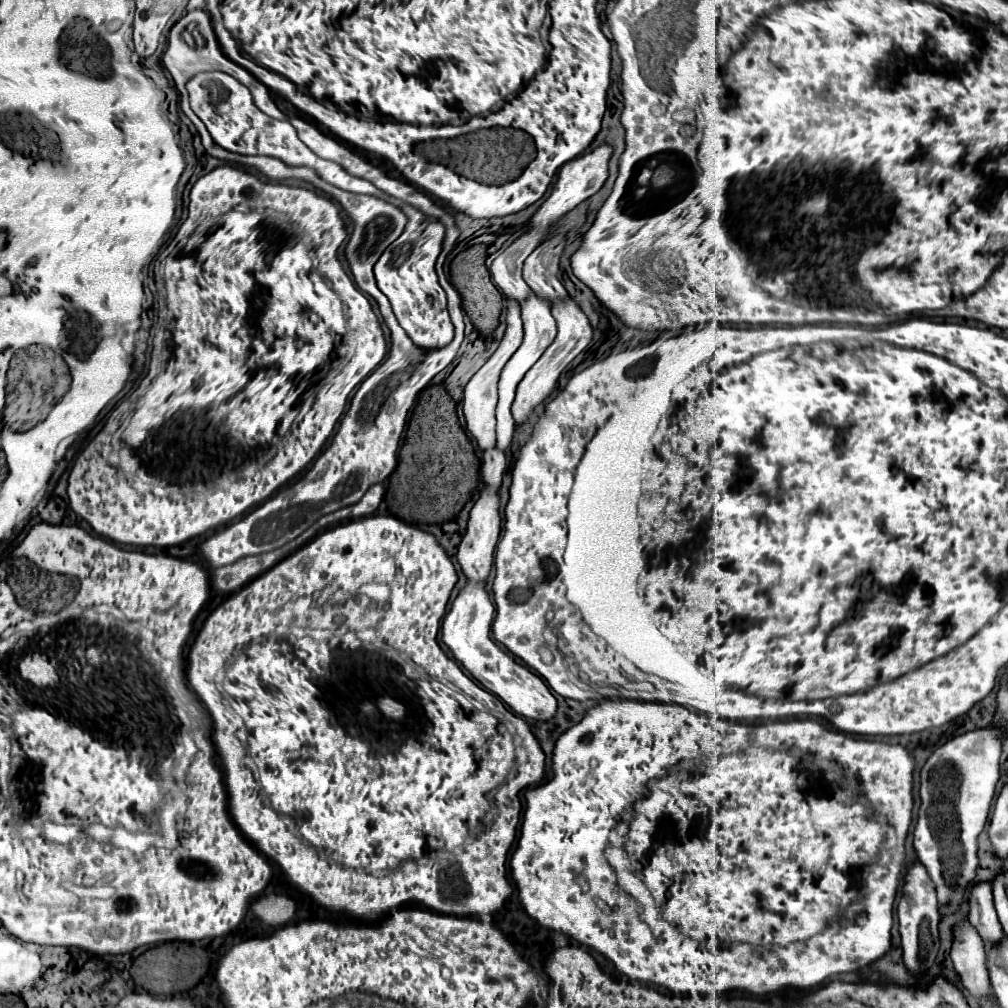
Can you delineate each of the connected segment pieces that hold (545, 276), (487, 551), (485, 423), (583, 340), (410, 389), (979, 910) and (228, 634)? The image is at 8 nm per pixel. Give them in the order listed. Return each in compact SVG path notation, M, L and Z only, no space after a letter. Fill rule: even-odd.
M556 235L540 243L524 261L524 279L530 289L550 305L568 297L564 285L558 281L558 263L564 251L564 235Z
M484 491L480 499L474 503L474 507L470 509L468 525L462 535L458 555L456 555L460 571L466 577L466 583L478 583L488 577L494 551L496 551L496 543L498 543L498 535L500 535L500 497L498 497L498 491L496 493Z
M510 299L506 301L506 307L508 307L508 327L506 327L506 333L504 333L504 339L500 341L500 347L496 349L496 353L476 371L476 375L470 379L470 383L466 385L464 389L464 401L462 401L462 411L464 411L464 417L466 417L466 433L468 437L474 441L478 453L486 451L486 449L492 449L496 439L494 439L494 407L496 407L496 401L498 401L498 377L500 377L500 371L502 367L508 363L508 359L514 355L514 351L520 347L522 343L522 319L520 319L520 307L516 303L510 303Z
M566 299L564 303L558 303L552 307L552 315L558 323L558 335L554 339L554 343L544 351L542 359L538 359L538 363L524 375L522 383L516 389L516 399L512 403L512 417L516 427L520 427L522 423L526 423L526 419L530 417L530 413L542 405L548 395L554 391L558 377L562 375L562 371L588 347L588 343L592 341L592 327L586 319L586 315L578 309L578 305L572 299Z
M348 259L348 263L350 263L350 271L358 289L362 289L364 293L372 295L378 301L384 323L392 331L392 351L384 359L382 367L378 367L378 371L374 371L358 387L334 435L334 441L316 459L316 463L312 463L312 467L296 483L280 489L276 495L260 503L256 509L252 509L248 515L244 515L236 523L230 523L224 529L218 529L212 537L208 537L200 545L200 551L204 559L212 565L212 569L230 565L248 555L260 555L260 553L278 549L286 545L288 541L296 539L322 515L334 513L342 507L358 503L372 483L384 483L388 475L396 469L398 449L400 449L400 441L408 421L408 413L414 407L418 393L430 383L430 379L438 371L448 367L458 353L458 347L464 339L464 317L466 317L460 295L448 295L448 311L456 327L454 341L448 347L438 351L422 351L410 341L406 331L398 325L392 313L390 301L378 289L374 271L372 271L374 263L358 263L358 259Z
M976 883L970 891L970 925L984 939L984 949L998 947L1002 939L1002 927L996 919L996 909L992 905L992 887L990 883Z
M387 514L387 515L371 515L371 516L368 516L368 517L362 517L362 519L356 519L356 521L350 521L350 523L344 523L344 525L338 525L338 527L332 527L332 529L328 529L328 531L324 531L324 533L320 533L320 535L318 535L318 537L314 537L314 539L312 539L312 541L308 541L308 543L306 543L306 545L304 545L304 547L300 547L300 549L296 549L296 551L294 551L294 553L292 553L292 555L288 555L288 557L286 557L286 559L282 559L282 561L280 561L280 563L276 563L276 565L274 565L274 567L272 567L272 569L268 569L268 571L266 571L266 573L262 573L262 575L260 575L260 577L256 577L256 579L254 579L254 581L252 581L252 583L248 583L248 585L246 585L246 587L242 587L242 589L240 589L240 591L238 591L238 593L234 593L234 595L232 595L232 597L230 597L230 599L226 599L226 601L224 601L224 603L222 603L222 605L220 605L220 607L218 607L218 609L216 609L216 611L212 611L212 613L210 613L210 617L208 617L208 619L206 619L206 621L204 621L204 625L202 625L202 629L200 629L200 633L198 633L198 635L196 635L196 639L194 639L194 643L192 643L192 647L190 647L190 653L188 653L188 669L186 669L186 675L188 675L188 683L190 683L190 689L192 689L192 691L194 691L194 693L196 693L196 695L198 695L198 697L200 697L200 701L202 701L202 703L204 703L204 705L206 705L206 709L208 709L208 713L210 713L210 715L212 715L212 719L214 719L214 732L213 732L213 737L212 737L212 738L213 738L213 741L214 741L214 743L216 743L216 749L218 749L218 755L220 755L220 763L222 763L222 767L224 767L224 773L226 773L226 790L227 790L227 793L230 793L230 810L229 810L229 811L230 811L230 813L231 813L231 814L230 814L230 815L231 815L231 817L234 817L234 819L236 819L236 823L238 823L238 827L240 827L240 829L242 829L242 833L244 833L244 835L246 835L246 837L248 837L248 839L250 839L250 841L252 841L252 843L254 843L254 845L256 845L256 847L258 847L258 849L260 849L260 851L262 851L262 853L264 853L264 855L268 855L268 857L270 857L270 859L272 859L272 861L276 861L276 863L278 863L278 865L280 865L280 867L282 867L282 869L284 869L284 873L286 873L286 875L288 875L288 879L290 879L290 881L292 881L292 883L294 883L294 885L296 885L296 887L300 887L300 889L302 889L302 891L304 891L304 893L308 893L308 895L310 895L310 897L314 897L314 899L316 899L316 903L320 903L320 905L322 905L322 907L326 907L326 909L330 909L330 911L336 911L336 913L346 913L346 915L348 915L348 917L354 917L354 919L364 919L364 921L376 921L376 919L380 919L380 917L384 917L384 915L388 915L388 913L390 913L390 911L392 911L392 909L398 909L398 907L402 907L402 905L408 905L408 903L410 903L410 905L414 905L414 903L416 903L416 905L422 905L422 907L426 907L426 909L432 909L432 911L438 911L438 913L446 913L446 915L458 915L458 917L468 917L468 915L482 915L482 913L494 913L494 911L498 911L498 909L500 909L500 907L502 907L502 905L504 905L504 901L506 901L506 899L508 899L508 897L510 897L510 895L512 895L512 891L514 891L514 887L512 887L512 883L510 883L510 881L508 881L508 877L506 877L506 859L508 859L508 851L510 851L510 845L512 845L512 841L514 841L514 835L516 835L516 825L518 825L518 819L520 819L520 809L522 809L522 803L520 803L520 797L518 797L518 793L520 793L520 791L522 791L522 789L524 789L524 787L528 787L528 785L532 785L532 783L538 783L538 781L540 781L540 779L542 779L542 775L544 775L544 753L542 753L542 749L540 749L540 745L538 745L538 741L536 741L536 739L534 739L534 735L532 735L532 733L530 733L530 729L528 729L528 725L526 725L526 723L524 723L524 721L522 721L522 719L520 719L520 716L518 716L518 715L516 715L516 714L514 714L514 713L510 713L510 709L509 709L509 708L507 708L507 707L506 707L506 706L505 706L505 705L504 705L504 704L503 704L503 702L502 702L502 701L501 701L501 700L500 700L500 699L498 699L498 697L497 697L497 696L495 696L495 695L491 695L491 693L490 693L490 692L488 692L488 691L484 691L484 689L483 689L483 688L482 688L482 687L478 687L478 685L476 685L476 683L474 683L474 681L472 681L472 679L470 679L470 677L468 677L468 675L466 675L466 673L464 673L464 671L462 671L462 669L460 669L460 667L458 667L458 663L456 663L456 661L452 661L452 659L450 659L450 657L448 657L448 655L446 655L446 653L444 653L444 651L442 651L442 647L440 647L440 645L438 645L438 629L440 629L440 621L442 621L442 617L444 617L444 613L446 613L446 603L448 603L448 597L450 597L450 591L452 591L452 589L454 589L454 585L456 585L456 581L458 581L458 573L456 573L456 569L454 569L454 565L452 565L452 561L450 561L450 557L448 557L448 553L446 553L446 551L444 551L444 549L442 549L442 547L440 547L440 545L438 545L438 541L436 541L436 537L434 537L434 535L430 535L430 533L426 533L426 531L422 531L422 529L418 529L418 527L416 527L416 525L408 525L408 523L404 523L404 521L400 521L400 519L396 519L396 517L394 517L394 516L392 516L392 515L389 515L389 514ZM340 628L343 628L343 629L341 629L341 630L346 630L346 631L347 631L347 632L348 632L348 631L349 631L349 632L354 632L354 633L356 633L356 635L357 635L357 638L358 638L358 640L359 640L359 643L360 643L360 644L361 644L361 652L362 652L362 653L363 653L363 654L364 654L364 656L361 656L361 657L358 657L358 655L354 655L354 653L352 653L352 651L340 651L340 649L332 649L332 647L330 647L330 645L328 645L328 643L324 643L324 645L320 645L320 643L314 643L314 641L315 641L315 640L317 640L317 639L318 639L318 640L320 640L320 638L321 638L321 640L322 640L322 639L323 639L323 640L325 640L325 638L326 638L326 636L327 636L327 638L328 638L328 639L327 639L327 641L328 641L328 642L329 642L329 643L330 643L330 634L339 634L339 633L340 633L340 631L341 631L341 630L339 630L339 629L340 629ZM346 689L350 689L350 691L352 691L352 697L354 697L354 699L348 699L348 697L346 697L346 695L348 695L348 693L344 693L344 691L346 691ZM390 696L392 696L392 697L395 697L395 698L396 698L396 699L398 699L398 700L400 700L400 701L401 701L401 702L402 702L402 703L403 703L403 704L404 704L404 705L406 705L406 703L408 703L408 705L414 705L414 707L412 707L412 713L416 713L416 717L414 717L414 723L400 723L400 729L398 729L398 725L396 725L396 727L394 727L394 731L392 731L392 727L390 727L390 717L384 717L384 713L382 713L382 709L380 709L380 703L382 703L382 701L378 701L378 699L384 699L384 697L390 697ZM514 747L515 747L515 760L516 760L516 765L517 765L517 773L516 773L516 777L514 777L514 781L512 781L512 787L510 787L510 789L508 789L508 787L500 787L500 791L498 791L498 793L494 793L494 801L496 801L496 813L494 813L494 821L493 821L493 819L482 819L482 815L484 815L484 813L486 813L486 811L488 811L488 809L490 809L490 797L492 797L492 795L490 795L490 793L492 793L492 789L494 789L494 787L498 787L498 785L502 785L502 783L506 783L506 785L508 785L508 781L506 781L506 775L508 775L508 771L510 771L510 769L512 769L512 767L514 767ZM280 813L282 813L282 815L286 815L286 817L290 817L290 819L292 819L292 821L294 821L294 825L296 825L296 829L298 829L298 831L300 831L300 837L298 837L298 835L294 835L294 833L292 833L292 831L290 831L290 829L288 829L288 827L286 827L286 823L284 823L284 819L282 819L282 817L280 817ZM482 823L483 823L483 824L485 824L485 825L487 825L487 824L489 824L489 823L490 823L490 825L488 825L488 827L486 827L486 829L484 829L484 831L474 831L474 827L480 827L480 825L482 825Z

